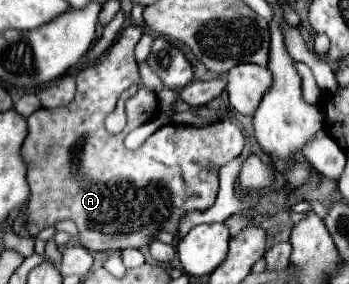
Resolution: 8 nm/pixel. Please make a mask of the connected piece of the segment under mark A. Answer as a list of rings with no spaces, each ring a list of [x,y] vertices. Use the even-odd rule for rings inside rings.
[[[136,25],[122,29],[114,45],[96,63],[86,65],[76,73],[78,89],[70,105],[56,109],[40,107],[28,117],[30,133],[22,145],[22,157],[28,163],[28,183],[32,191],[26,207],[26,229],[32,237],[36,237],[46,227],[54,227],[58,221],[70,219],[76,223],[80,243],[88,251],[122,251],[128,247],[142,249],[148,247],[150,241],[154,241],[162,231],[178,235],[180,219],[186,213],[206,211],[214,205],[218,195],[220,167],[238,157],[244,149],[244,135],[238,125],[226,121],[208,125],[204,129],[188,125],[164,125],[140,147],[140,151],[130,151],[124,147],[124,137],[130,129],[158,115],[156,93],[142,85],[138,63],[134,59],[134,45],[140,37],[142,29]],[[132,85],[138,85],[138,93],[126,103],[128,125],[122,133],[110,135],[104,127],[104,119],[108,111],[114,111],[120,93]]]

